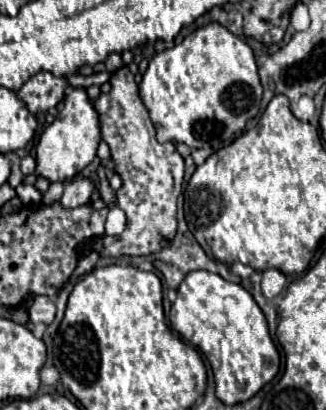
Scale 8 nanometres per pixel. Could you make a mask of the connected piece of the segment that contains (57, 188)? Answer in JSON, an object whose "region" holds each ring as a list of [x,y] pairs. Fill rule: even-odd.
{"region":[[[51,183],[51,187],[49,187],[47,193],[43,195],[43,203],[49,205],[49,203],[57,201],[57,199],[63,195],[63,189],[65,189],[65,183]]]}

